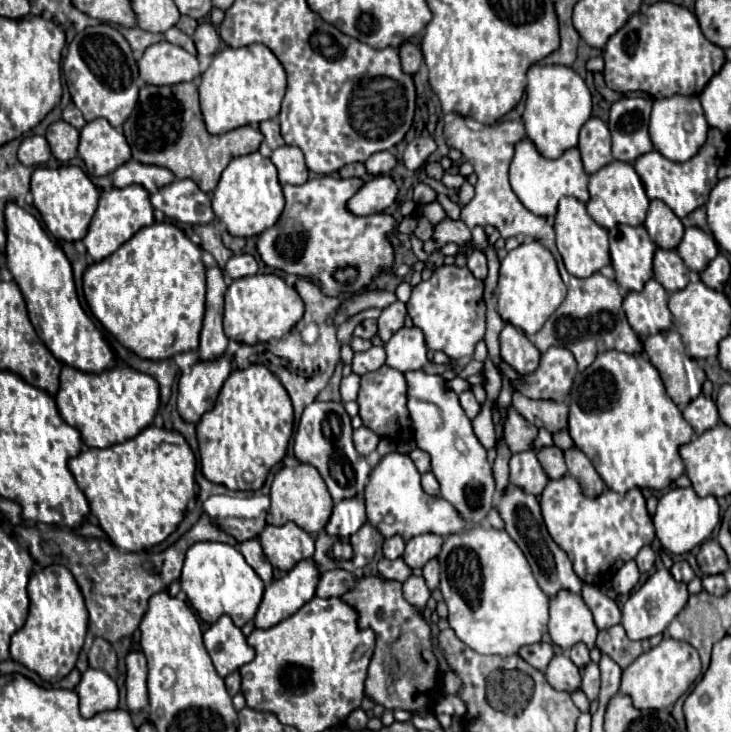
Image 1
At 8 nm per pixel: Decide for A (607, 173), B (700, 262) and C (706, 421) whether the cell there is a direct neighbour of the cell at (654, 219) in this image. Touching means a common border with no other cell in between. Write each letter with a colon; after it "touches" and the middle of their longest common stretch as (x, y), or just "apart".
A: touches (646, 212)
B: touches (681, 239)
C: apart

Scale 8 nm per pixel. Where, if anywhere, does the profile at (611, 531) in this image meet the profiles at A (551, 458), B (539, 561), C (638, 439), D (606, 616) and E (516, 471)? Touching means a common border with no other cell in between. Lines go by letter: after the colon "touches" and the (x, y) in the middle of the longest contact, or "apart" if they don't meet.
A: touches (557, 478)
B: touches (558, 544)
C: touches (623, 492)
D: touches (591, 584)
E: touches (544, 488)

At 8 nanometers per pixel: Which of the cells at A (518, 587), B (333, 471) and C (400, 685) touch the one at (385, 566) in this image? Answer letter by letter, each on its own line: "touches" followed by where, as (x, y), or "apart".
A: apart
B: apart
C: touches (390, 579)

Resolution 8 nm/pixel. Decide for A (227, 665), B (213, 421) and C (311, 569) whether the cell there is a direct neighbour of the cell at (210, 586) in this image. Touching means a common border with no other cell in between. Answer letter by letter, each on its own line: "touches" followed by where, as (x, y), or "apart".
A: touches (229, 616)
B: apart
C: touches (260, 602)

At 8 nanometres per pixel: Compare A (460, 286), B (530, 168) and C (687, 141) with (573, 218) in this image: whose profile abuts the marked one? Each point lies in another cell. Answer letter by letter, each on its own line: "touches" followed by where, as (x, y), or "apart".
A: apart
B: touches (564, 196)
C: apart

